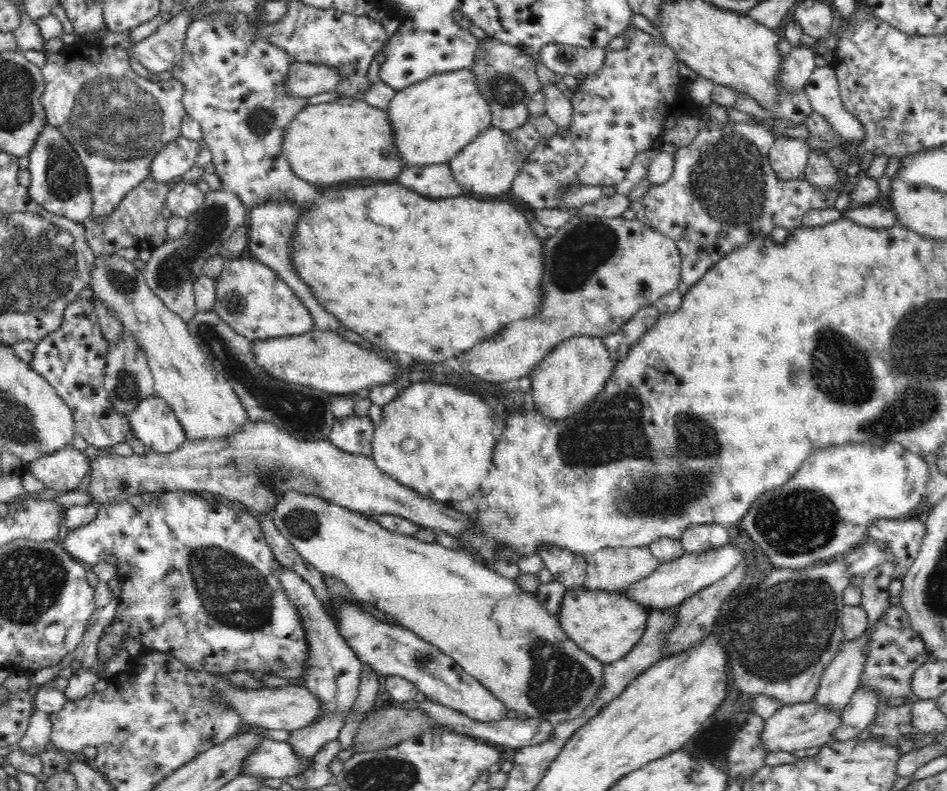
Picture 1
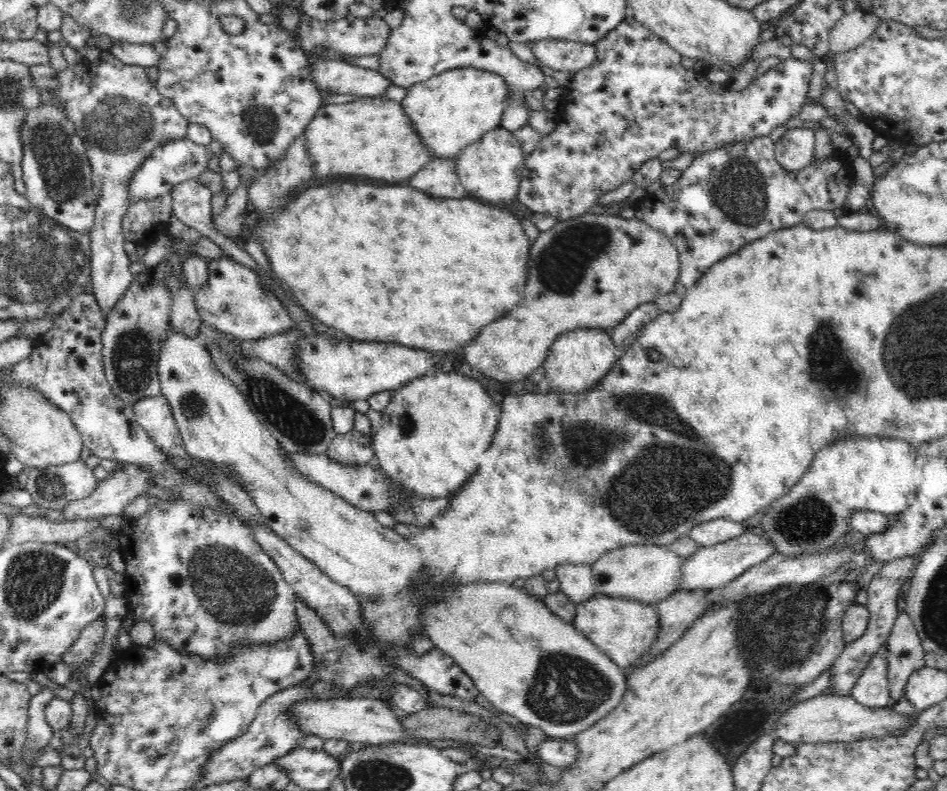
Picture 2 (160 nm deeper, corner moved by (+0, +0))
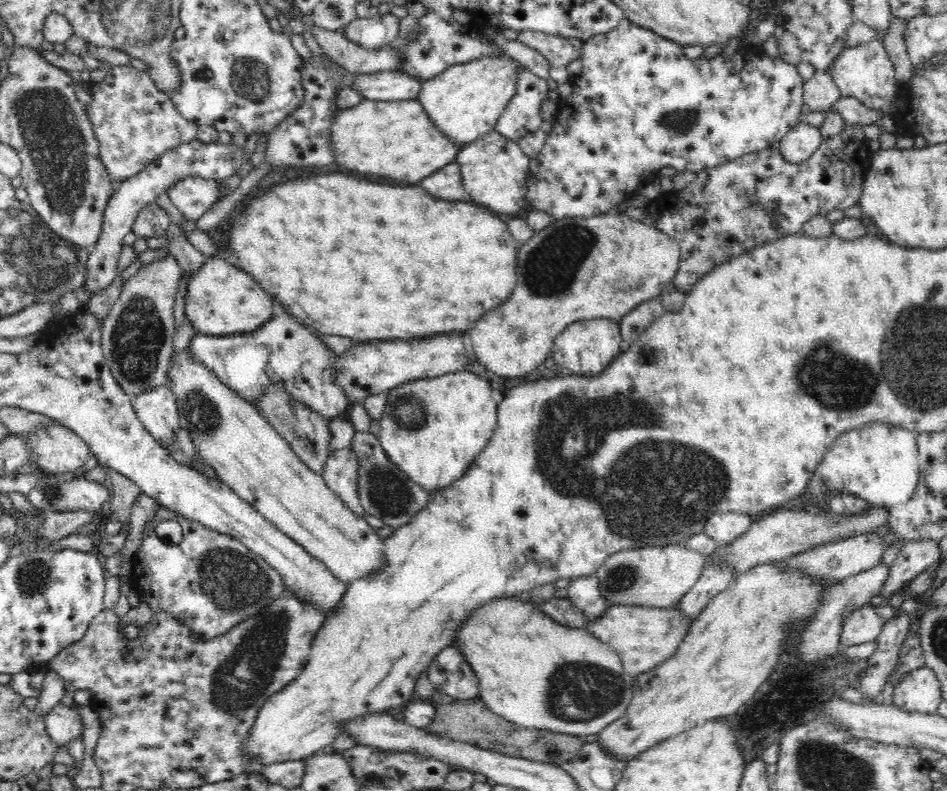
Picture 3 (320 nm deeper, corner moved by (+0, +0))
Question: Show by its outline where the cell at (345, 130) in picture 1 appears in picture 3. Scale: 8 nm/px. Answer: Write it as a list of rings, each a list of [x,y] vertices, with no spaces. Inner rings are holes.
[[[418,99],[382,101],[364,101],[349,109],[337,110],[334,113],[332,136],[334,139],[335,162],[348,170],[356,170],[360,174],[386,176],[394,182],[419,184],[440,168],[457,160],[458,153],[465,147],[448,138],[430,120]]]

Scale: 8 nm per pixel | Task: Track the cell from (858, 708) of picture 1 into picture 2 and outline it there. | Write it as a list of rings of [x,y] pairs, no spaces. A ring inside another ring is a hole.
[[[884,642],[870,658],[866,670],[852,688],[851,695],[856,701],[870,708],[882,708],[890,703],[890,681],[888,680],[889,648]]]

